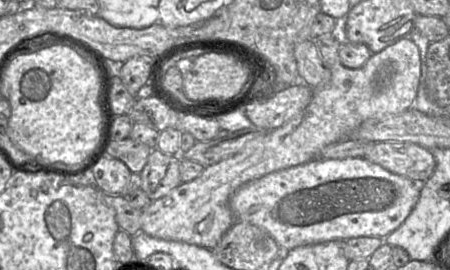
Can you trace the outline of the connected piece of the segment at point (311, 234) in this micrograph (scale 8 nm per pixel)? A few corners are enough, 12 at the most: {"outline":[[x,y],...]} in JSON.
{"outline":[[364,157],[252,180],[236,221],[281,250],[386,238],[421,185]]}

